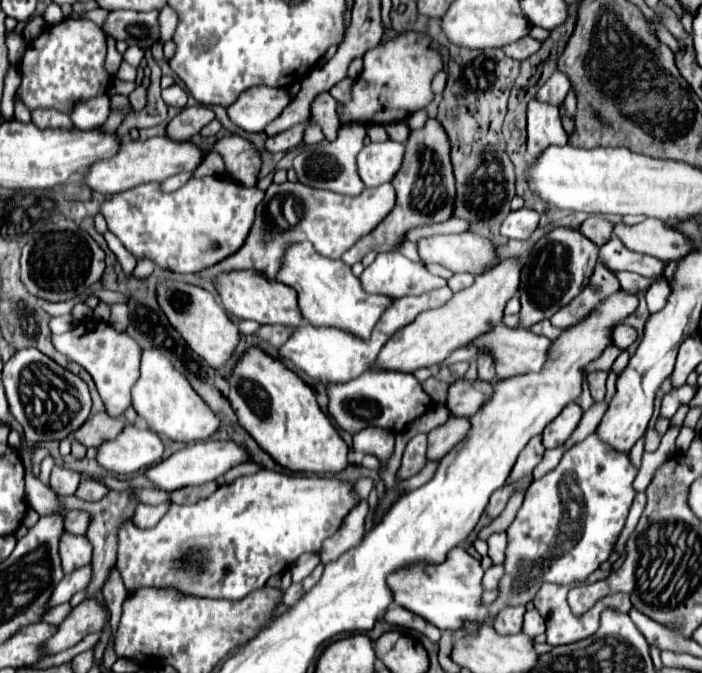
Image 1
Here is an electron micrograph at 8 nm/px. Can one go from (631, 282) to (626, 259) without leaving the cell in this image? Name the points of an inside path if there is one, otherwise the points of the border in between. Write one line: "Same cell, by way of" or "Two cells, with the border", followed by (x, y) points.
Two cells, with the border (614, 271), (628, 271), (645, 277), (656, 277), (659, 275), (662, 276)

